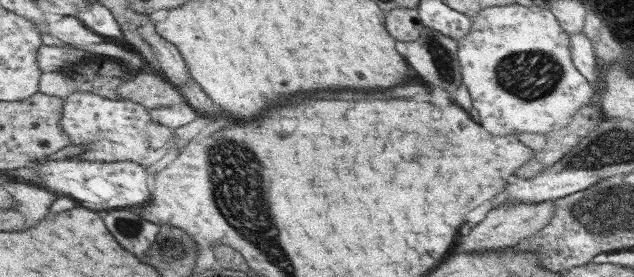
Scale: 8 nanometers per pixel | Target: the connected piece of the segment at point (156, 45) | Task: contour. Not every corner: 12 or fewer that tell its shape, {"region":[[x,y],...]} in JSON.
{"region":[[141,22],[145,40],[161,62],[163,76],[185,84],[191,70],[181,50],[157,32],[155,22]]}

